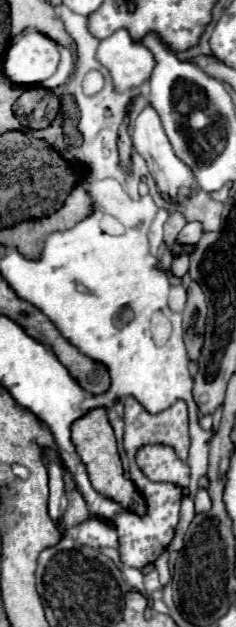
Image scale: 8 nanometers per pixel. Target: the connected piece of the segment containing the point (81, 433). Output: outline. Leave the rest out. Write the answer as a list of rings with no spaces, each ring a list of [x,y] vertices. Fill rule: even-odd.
[[[104,408],[88,410],[82,418],[78,418],[78,422],[74,422],[72,442],[74,442],[74,448],[76,448],[82,464],[86,466],[88,478],[90,478],[94,490],[98,490],[98,494],[118,502],[124,510],[130,510],[132,514],[138,514],[138,516],[146,514],[146,502],[144,502],[142,494],[136,490],[136,486],[132,486],[132,480],[124,478],[122,462],[120,462],[120,456],[116,450],[116,438],[114,438],[114,432],[112,432],[112,426],[108,422]]]

